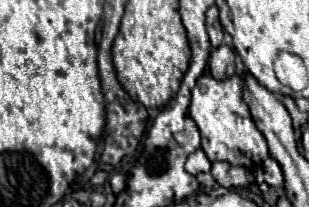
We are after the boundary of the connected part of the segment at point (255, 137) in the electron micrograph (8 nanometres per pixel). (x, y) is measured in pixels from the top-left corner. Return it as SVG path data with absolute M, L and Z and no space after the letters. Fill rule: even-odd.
M203 74L191 94L189 116L201 130L201 148L205 150L211 162L229 162L233 166L243 166L247 170L255 170L261 166L261 160L269 154L265 136L257 130L249 106L243 100L243 78L231 76L223 82L213 80L209 74Z

